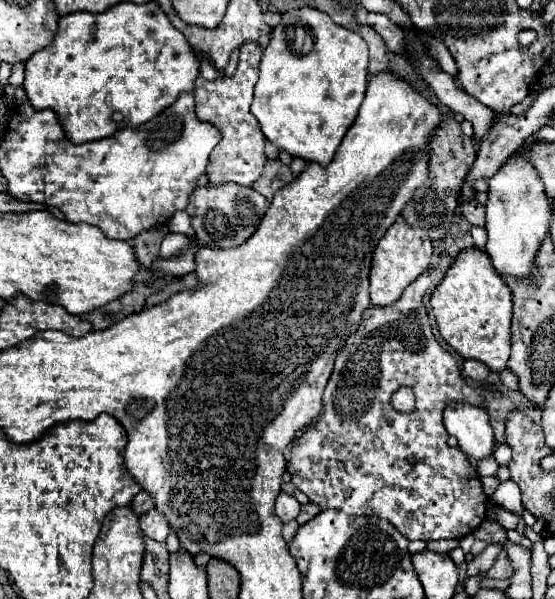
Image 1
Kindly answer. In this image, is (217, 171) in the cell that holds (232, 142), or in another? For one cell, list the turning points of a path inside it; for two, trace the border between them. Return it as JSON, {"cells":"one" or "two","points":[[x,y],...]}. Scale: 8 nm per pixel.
{"cells":"one","points":[[227,159]]}

